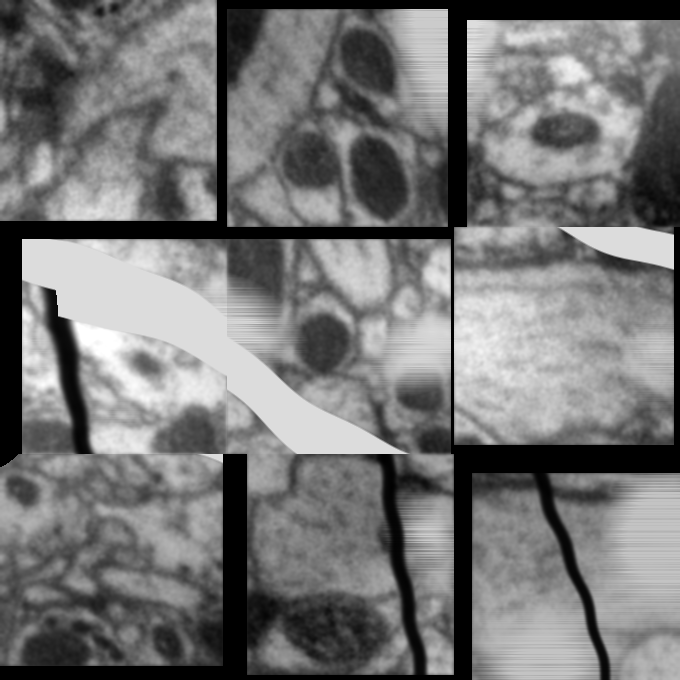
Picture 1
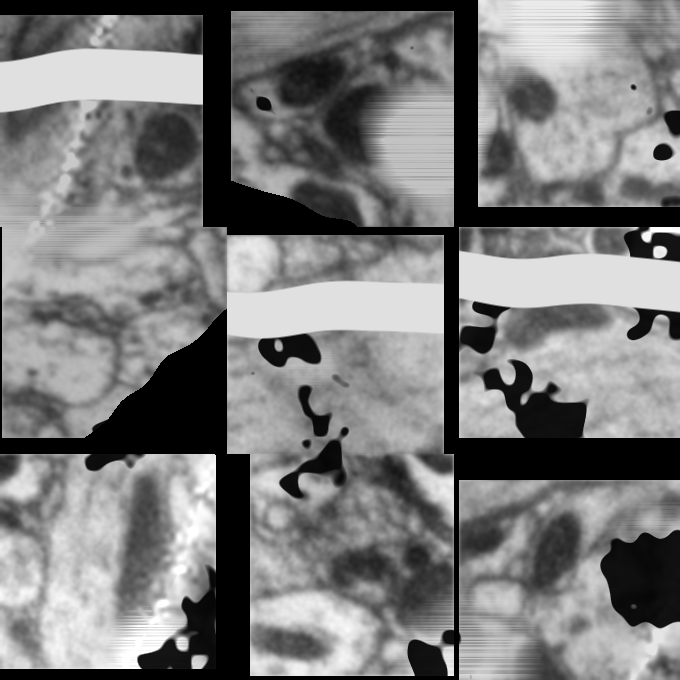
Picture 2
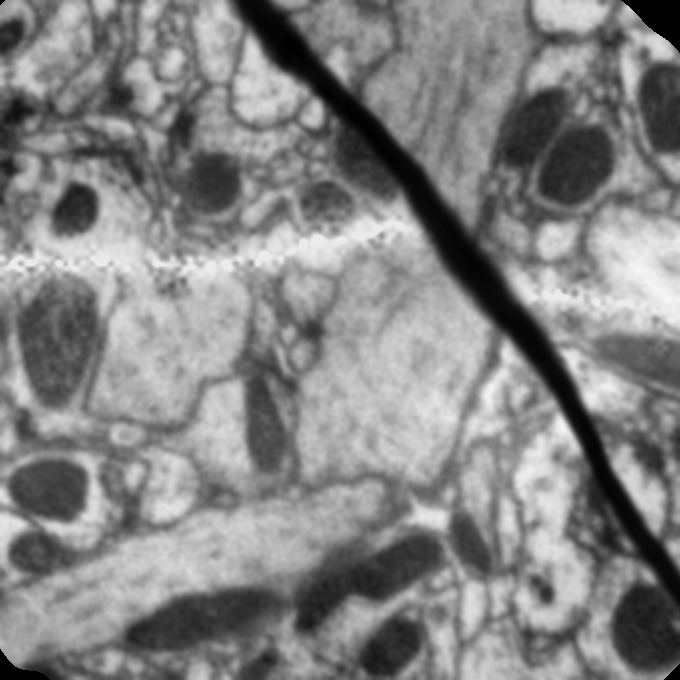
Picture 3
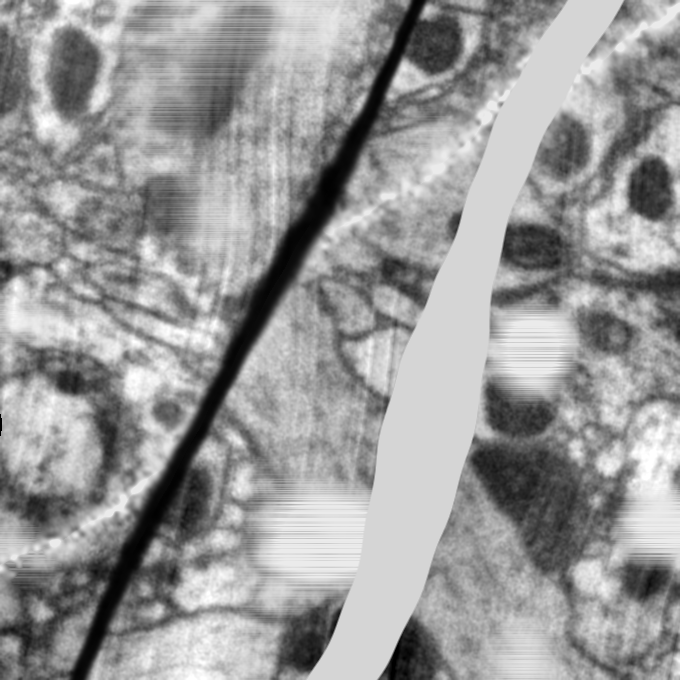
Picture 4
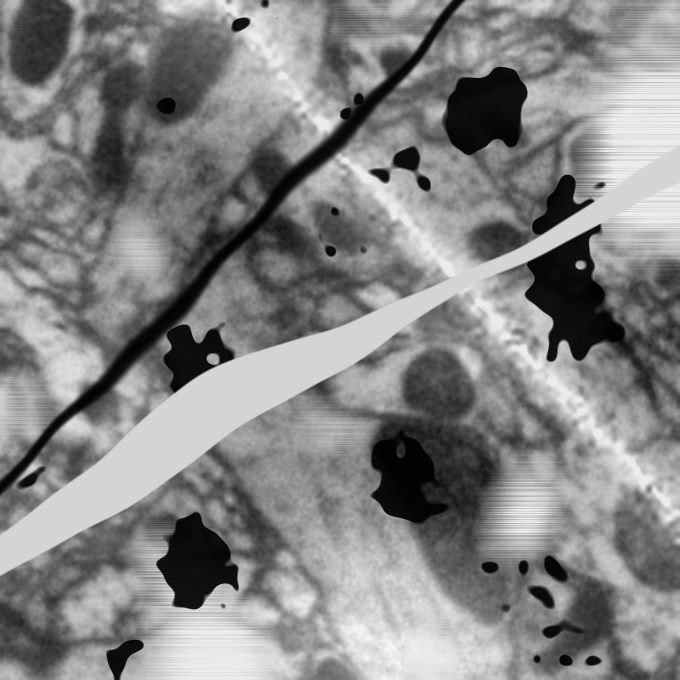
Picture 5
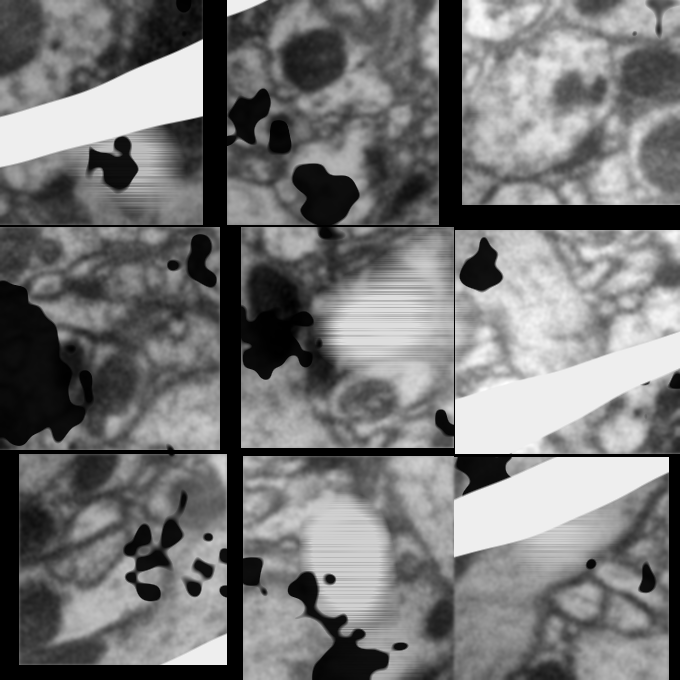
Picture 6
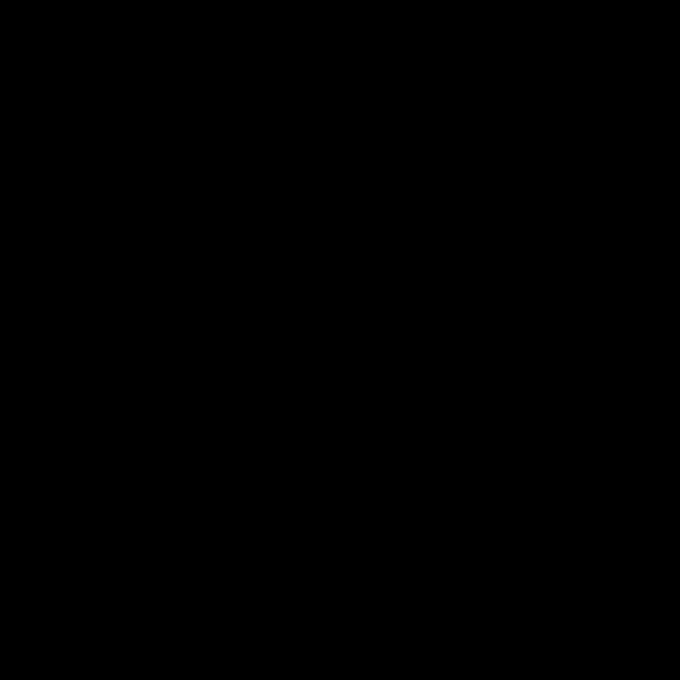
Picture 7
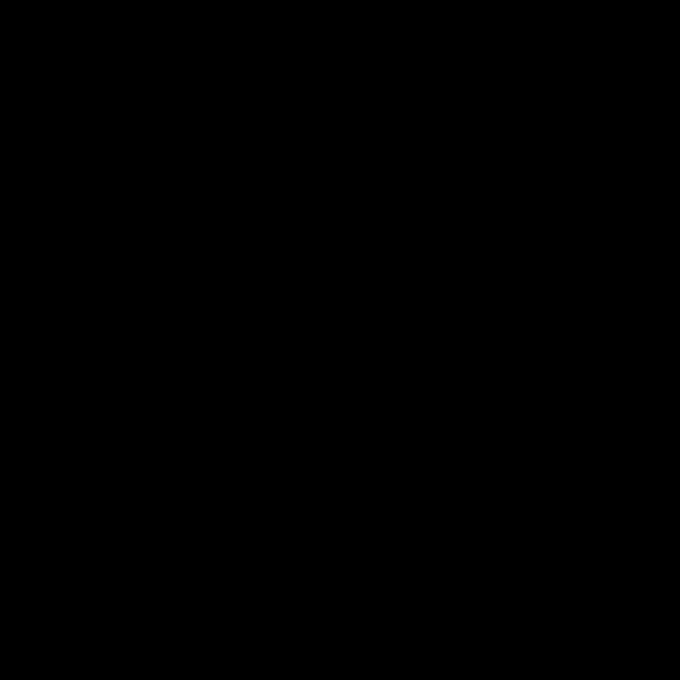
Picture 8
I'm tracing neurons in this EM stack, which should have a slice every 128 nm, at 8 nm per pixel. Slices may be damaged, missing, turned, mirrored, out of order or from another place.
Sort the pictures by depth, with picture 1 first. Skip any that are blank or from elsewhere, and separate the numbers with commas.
1, 2, 3, 4, 5, 6

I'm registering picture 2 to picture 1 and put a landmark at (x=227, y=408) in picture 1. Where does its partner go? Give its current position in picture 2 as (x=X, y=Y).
(x=513, y=603)

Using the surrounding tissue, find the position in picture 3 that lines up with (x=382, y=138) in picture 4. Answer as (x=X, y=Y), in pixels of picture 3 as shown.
(x=178, y=424)

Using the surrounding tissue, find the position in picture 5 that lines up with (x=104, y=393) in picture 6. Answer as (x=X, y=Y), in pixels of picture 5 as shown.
(x=551, y=176)

